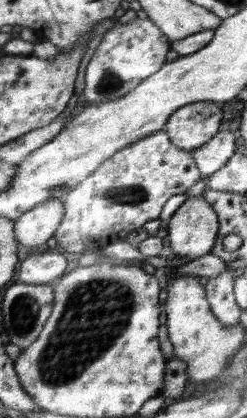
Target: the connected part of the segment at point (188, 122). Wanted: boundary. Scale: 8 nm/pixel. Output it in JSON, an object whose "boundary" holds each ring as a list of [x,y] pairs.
{"boundary":[[[216,102],[183,106],[165,123],[164,131],[178,148],[196,151],[220,133],[226,120],[222,108],[222,104]]]}

